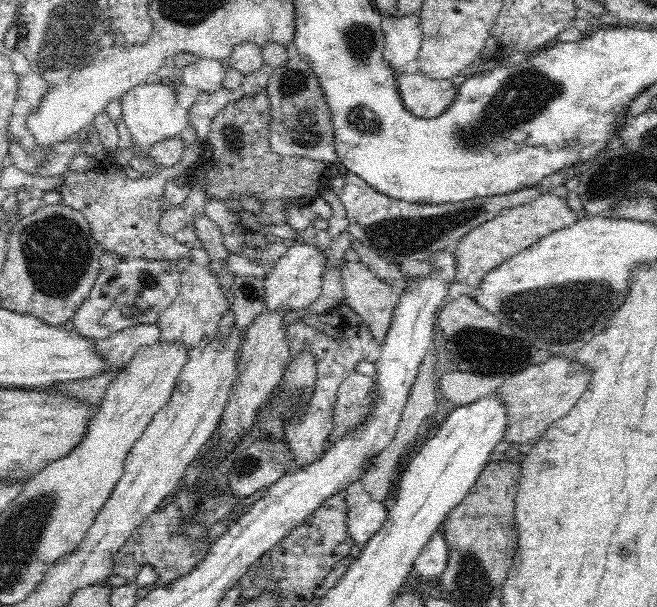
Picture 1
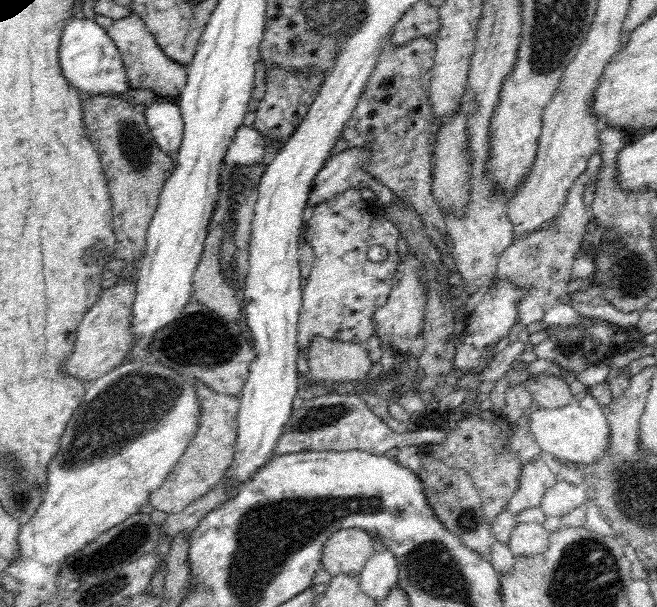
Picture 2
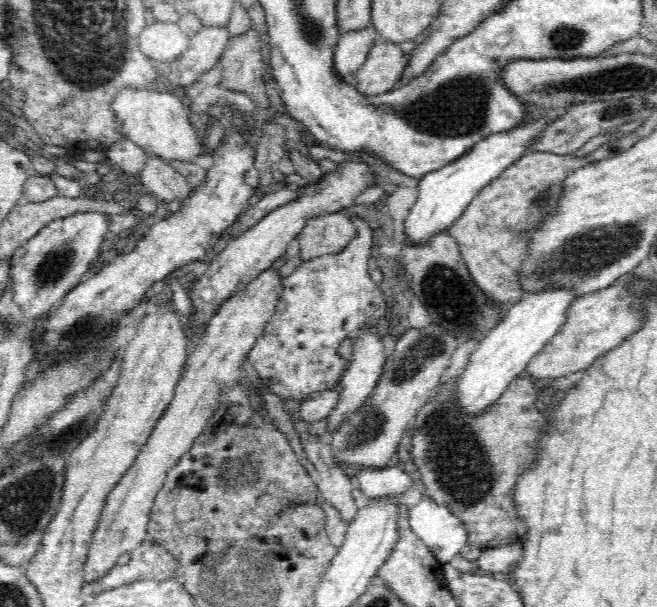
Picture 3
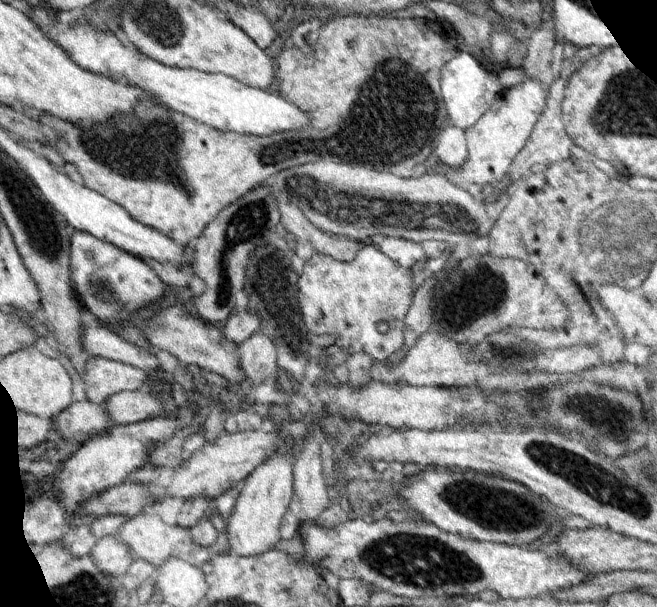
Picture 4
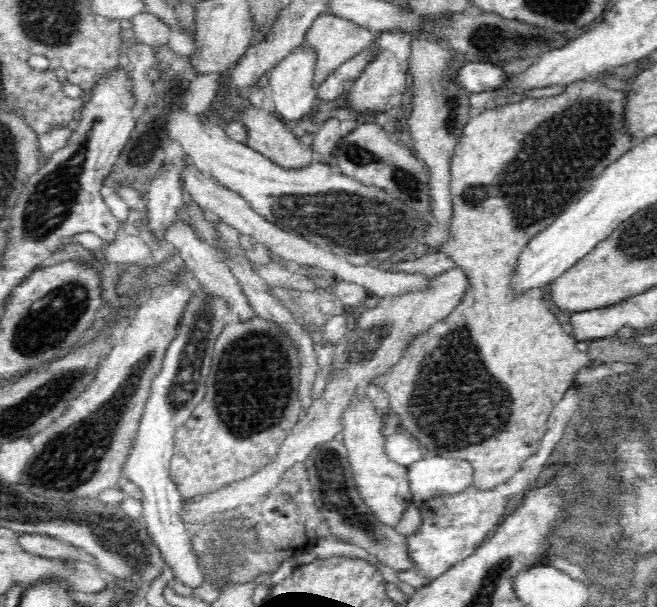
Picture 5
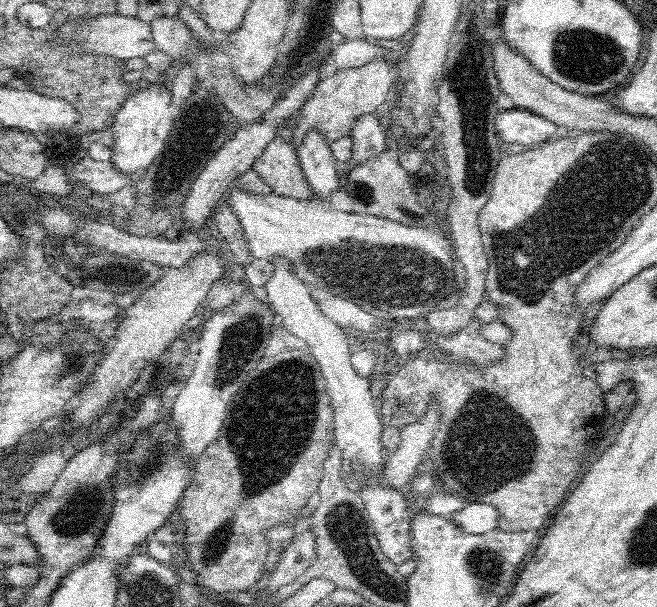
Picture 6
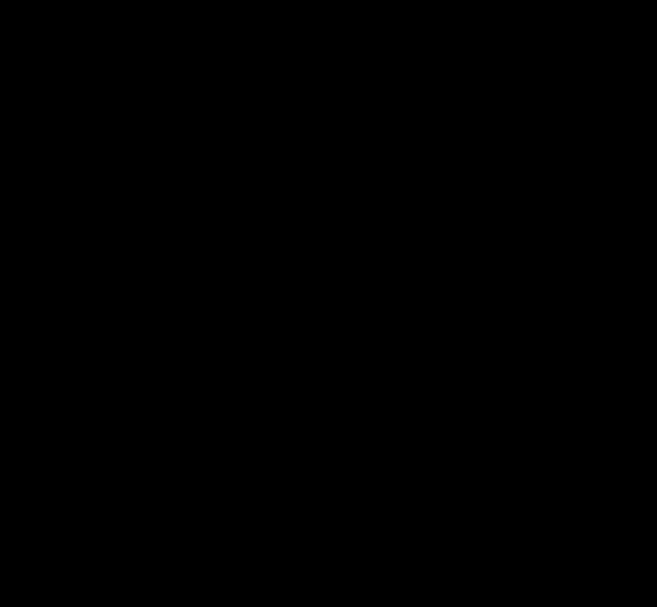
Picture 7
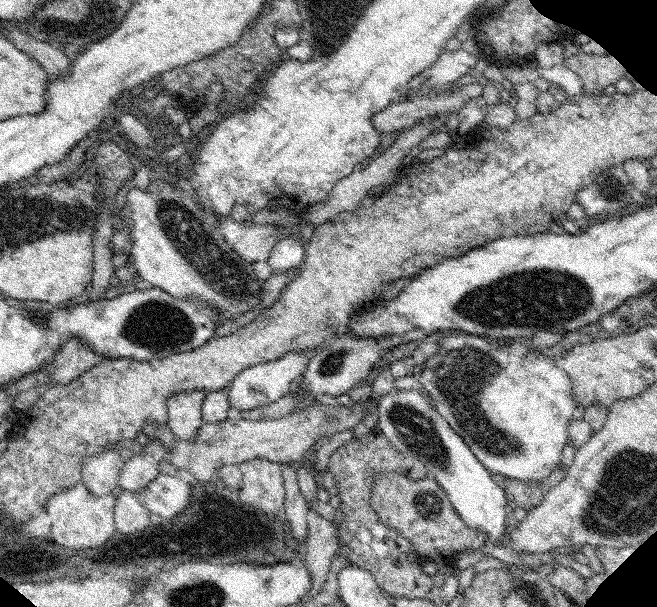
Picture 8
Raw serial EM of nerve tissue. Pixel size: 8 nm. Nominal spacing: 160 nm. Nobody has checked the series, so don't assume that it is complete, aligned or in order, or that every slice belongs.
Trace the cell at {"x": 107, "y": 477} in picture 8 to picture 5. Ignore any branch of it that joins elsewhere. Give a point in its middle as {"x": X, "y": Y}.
{"x": 335, "y": 40}

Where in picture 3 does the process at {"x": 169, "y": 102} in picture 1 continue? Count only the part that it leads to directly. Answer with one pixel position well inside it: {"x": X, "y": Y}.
{"x": 159, "y": 122}

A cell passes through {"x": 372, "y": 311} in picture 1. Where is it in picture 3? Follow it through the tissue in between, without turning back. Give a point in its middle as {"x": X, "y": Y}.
{"x": 325, "y": 235}

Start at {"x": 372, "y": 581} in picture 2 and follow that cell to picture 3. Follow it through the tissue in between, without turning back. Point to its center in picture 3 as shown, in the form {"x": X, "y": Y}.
{"x": 353, "y": 49}

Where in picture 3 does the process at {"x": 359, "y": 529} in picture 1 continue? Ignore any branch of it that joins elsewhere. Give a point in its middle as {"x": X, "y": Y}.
{"x": 373, "y": 482}

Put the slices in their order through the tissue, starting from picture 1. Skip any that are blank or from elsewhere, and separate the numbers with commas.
1, 2, 3, 4, 5, 6, 8

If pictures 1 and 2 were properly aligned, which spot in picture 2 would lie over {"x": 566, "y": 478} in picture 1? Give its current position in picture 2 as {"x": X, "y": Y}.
{"x": 74, "y": 248}

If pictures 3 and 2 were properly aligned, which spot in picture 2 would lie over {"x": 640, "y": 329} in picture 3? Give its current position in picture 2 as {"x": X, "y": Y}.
{"x": 24, "y": 376}

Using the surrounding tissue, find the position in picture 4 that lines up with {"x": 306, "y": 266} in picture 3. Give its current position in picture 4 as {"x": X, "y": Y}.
{"x": 307, "y": 342}

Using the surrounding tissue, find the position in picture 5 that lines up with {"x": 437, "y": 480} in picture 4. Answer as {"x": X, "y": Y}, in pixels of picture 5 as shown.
{"x": 103, "y": 271}

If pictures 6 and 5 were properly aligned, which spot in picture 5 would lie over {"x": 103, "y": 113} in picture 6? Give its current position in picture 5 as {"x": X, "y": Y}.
{"x": 80, "y": 73}

